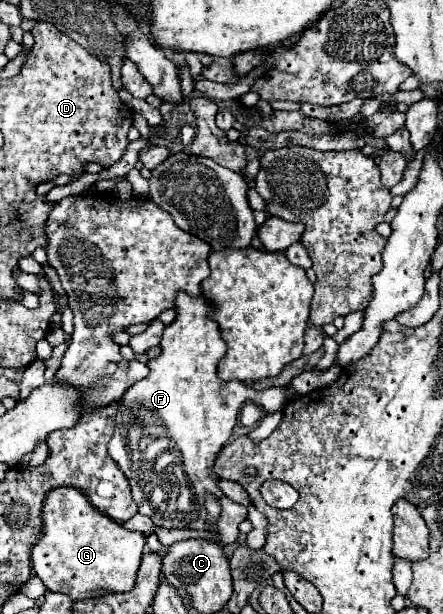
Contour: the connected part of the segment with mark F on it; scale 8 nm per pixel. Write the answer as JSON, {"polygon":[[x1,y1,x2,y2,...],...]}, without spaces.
{"polygon":[[184,291,176,293,176,319,166,325,164,335,162,335,162,355,156,359,148,361,150,375,134,387,130,387,118,407,116,415,116,433,110,439,108,453,116,463,122,467,124,475,128,477,132,485,132,497,138,503,138,511,148,515,158,527,164,529,210,529,206,525,206,511,204,511,204,493,210,491,220,497,222,505,222,515,216,525,212,525,210,531,218,531,222,535,222,545,234,543,238,539,238,525,246,519,246,507,240,503,234,503,228,497,222,497,222,491,216,485,216,473,212,471,212,463,218,455,218,451,224,447,224,443,230,439,230,433,234,429,234,423,238,419,238,413,246,401,258,403,264,411,274,413,282,411,284,407,284,389,264,389,256,391,240,381,220,381,216,375,216,365,218,359,226,353,226,343,220,337,218,323,210,317,210,307,208,299,200,295,188,295]]}

